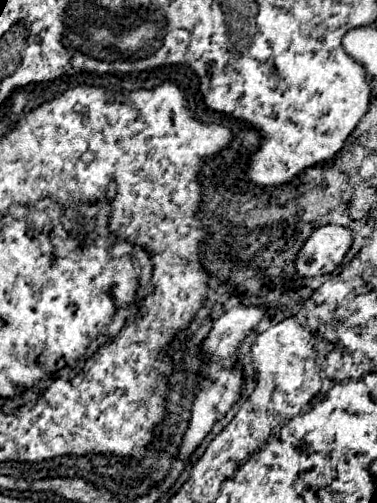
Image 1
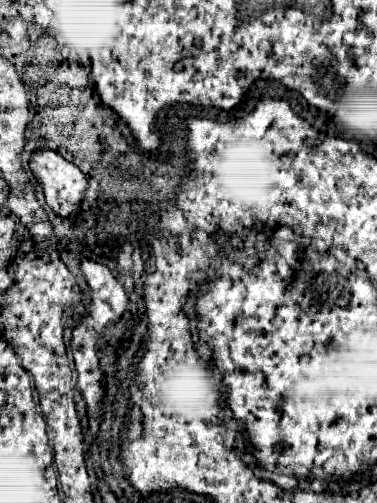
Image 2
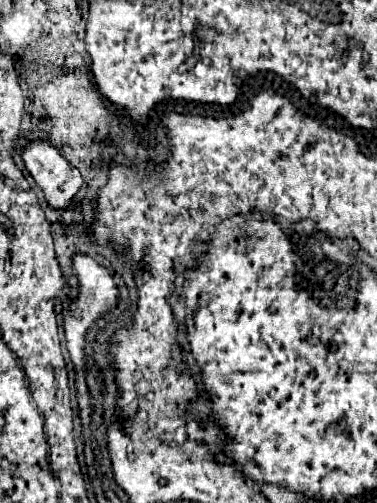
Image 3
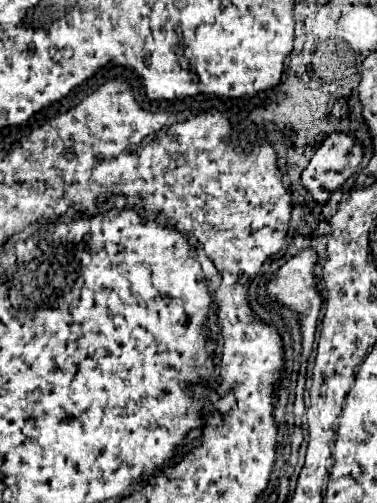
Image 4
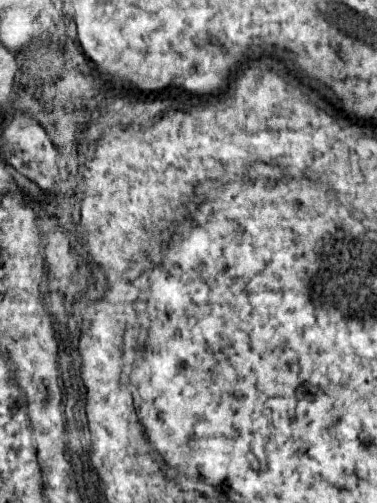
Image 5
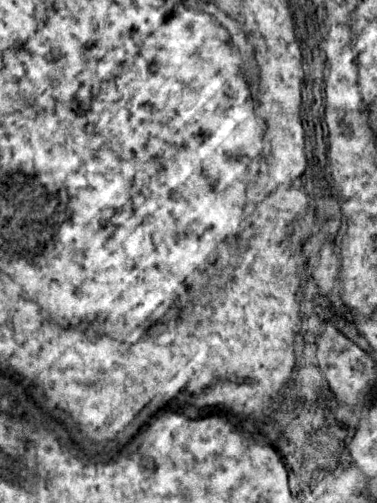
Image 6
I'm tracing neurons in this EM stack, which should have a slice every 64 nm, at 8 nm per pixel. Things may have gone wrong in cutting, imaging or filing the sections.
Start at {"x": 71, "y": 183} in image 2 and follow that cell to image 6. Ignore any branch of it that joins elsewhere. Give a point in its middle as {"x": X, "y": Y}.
{"x": 349, "y": 373}

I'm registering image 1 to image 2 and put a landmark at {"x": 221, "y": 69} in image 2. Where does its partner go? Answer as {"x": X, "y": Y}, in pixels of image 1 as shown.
{"x": 238, "y": 73}

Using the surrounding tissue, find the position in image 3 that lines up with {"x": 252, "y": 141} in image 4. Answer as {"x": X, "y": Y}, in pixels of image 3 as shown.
{"x": 124, "y": 141}

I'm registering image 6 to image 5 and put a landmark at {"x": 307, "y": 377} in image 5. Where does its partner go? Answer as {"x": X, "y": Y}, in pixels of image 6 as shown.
{"x": 78, "y": 119}

